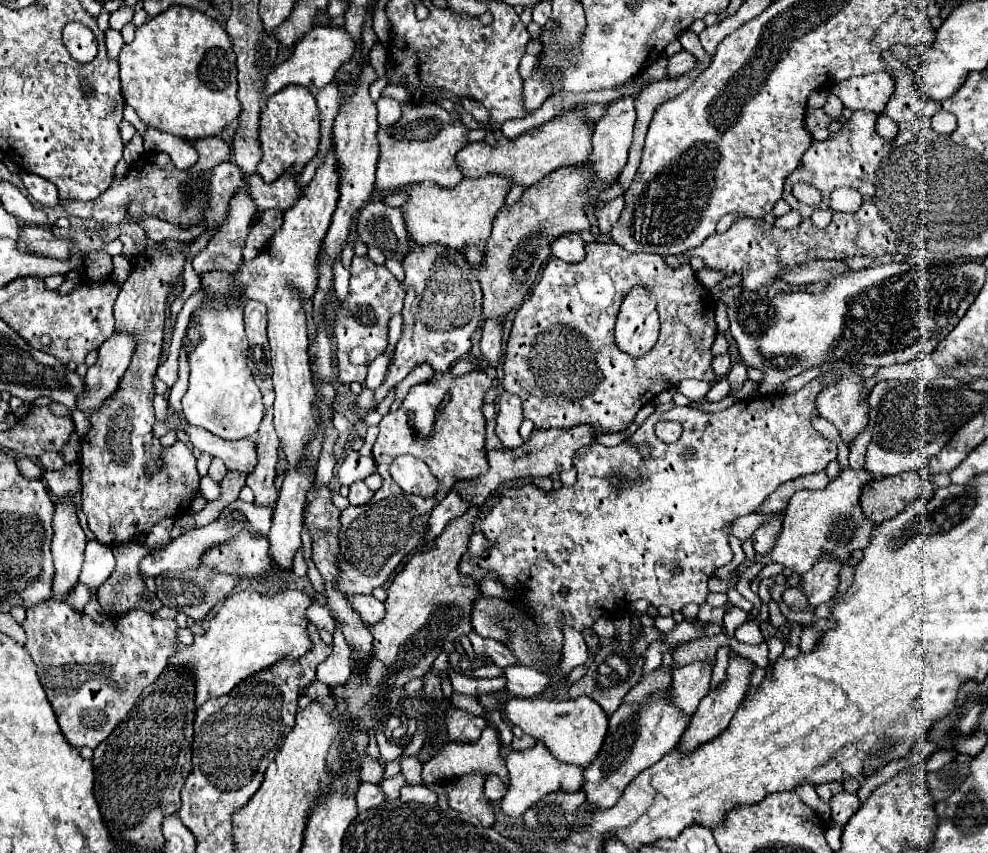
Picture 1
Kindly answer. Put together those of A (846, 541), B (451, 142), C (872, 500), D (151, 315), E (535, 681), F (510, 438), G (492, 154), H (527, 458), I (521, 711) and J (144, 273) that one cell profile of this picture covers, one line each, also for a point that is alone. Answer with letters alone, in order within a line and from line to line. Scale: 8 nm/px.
A
B
C
D J
E
F
G
H
I

